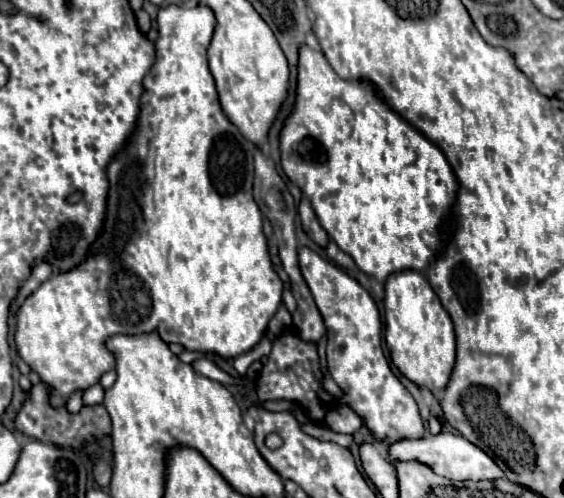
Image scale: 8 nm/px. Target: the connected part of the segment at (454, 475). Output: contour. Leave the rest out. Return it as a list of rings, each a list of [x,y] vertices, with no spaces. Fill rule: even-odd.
[[[444,431],[438,435],[428,433],[420,439],[398,439],[388,445],[386,459],[388,461],[418,461],[418,463],[428,465],[434,473],[452,481],[480,481],[480,479],[494,481],[502,477],[502,469],[482,449],[472,445],[462,435],[444,433]]]

